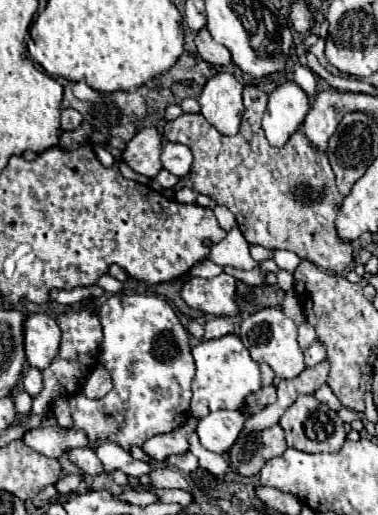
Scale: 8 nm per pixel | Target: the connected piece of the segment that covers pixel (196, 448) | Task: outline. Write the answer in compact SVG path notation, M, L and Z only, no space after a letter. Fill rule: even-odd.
M190 432L190 434L188 434L188 442L190 442L190 452L198 458L200 468L204 468L204 470L208 470L210 474L222 478L224 472L226 472L226 468L228 468L228 464L224 462L224 458L222 458L220 454L210 454L208 450L204 450L202 444L200 444L200 440L198 440L198 434L196 434L196 432Z

